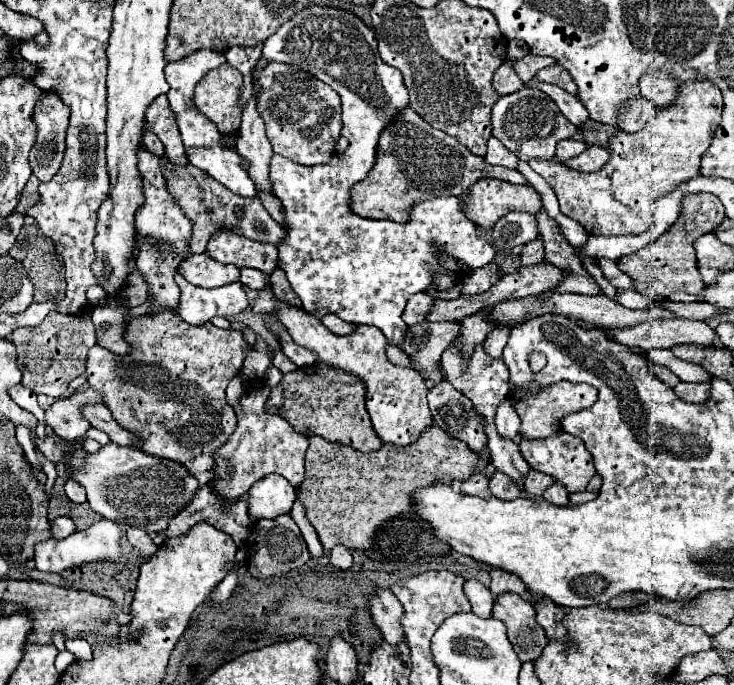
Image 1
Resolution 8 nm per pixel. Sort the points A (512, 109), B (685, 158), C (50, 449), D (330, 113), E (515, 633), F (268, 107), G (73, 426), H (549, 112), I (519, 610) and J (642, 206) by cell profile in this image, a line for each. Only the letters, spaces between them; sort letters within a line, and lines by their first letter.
A H
B J
C
D F
E I
G

